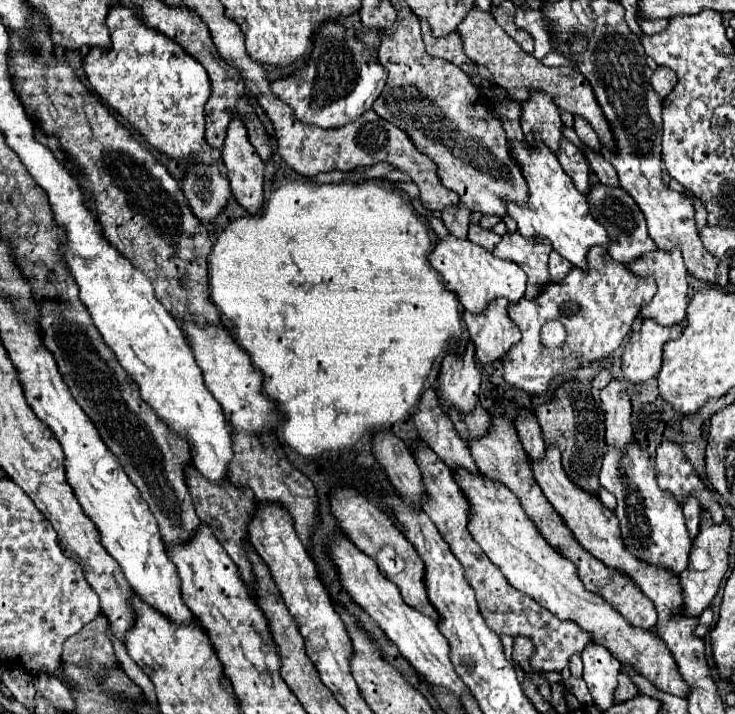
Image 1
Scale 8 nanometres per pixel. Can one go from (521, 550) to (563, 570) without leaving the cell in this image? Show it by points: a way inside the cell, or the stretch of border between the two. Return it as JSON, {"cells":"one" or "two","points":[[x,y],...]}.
{"cells":"one","points":[[527,547],[533,555]]}

